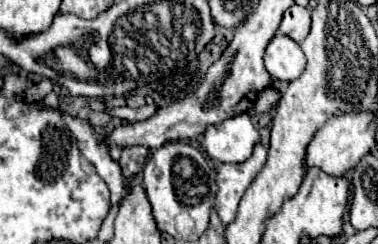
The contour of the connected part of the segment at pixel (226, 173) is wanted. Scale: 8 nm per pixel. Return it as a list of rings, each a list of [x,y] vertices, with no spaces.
[[[256,145],[252,157],[248,161],[244,161],[242,165],[226,163],[226,165],[218,167],[218,175],[216,175],[218,193],[216,193],[214,207],[224,225],[228,225],[236,219],[238,203],[240,203],[244,191],[248,189],[248,185],[262,171],[262,167],[266,163],[266,155],[268,155],[266,149],[262,145]]]

